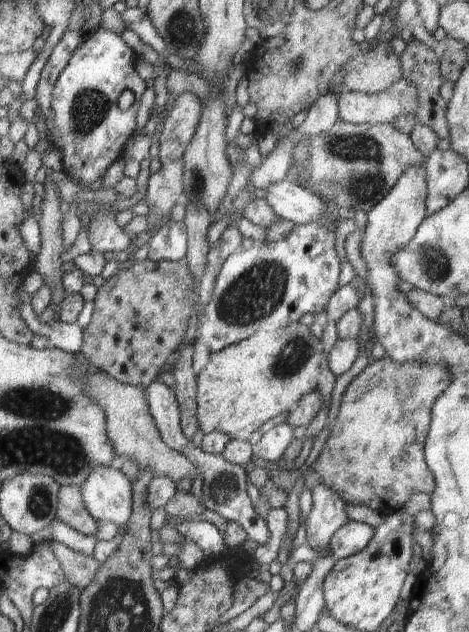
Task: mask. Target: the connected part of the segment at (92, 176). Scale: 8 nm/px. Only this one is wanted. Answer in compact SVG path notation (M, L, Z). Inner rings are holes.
M99 27L92 35L84 35L54 84L50 143L61 152L62 171L92 188L103 179L110 165L120 159L128 140L137 131L140 97L151 83L142 80L136 65L137 55L121 35ZM126 89L132 91L135 101L128 109L121 110L118 99Z

